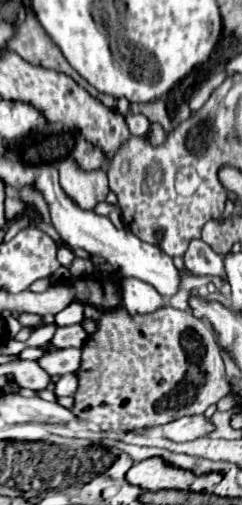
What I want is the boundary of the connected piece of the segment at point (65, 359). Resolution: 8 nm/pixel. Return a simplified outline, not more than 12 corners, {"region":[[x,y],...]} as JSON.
{"region":[[82,350],[50,352],[38,364],[50,376],[64,376],[80,368]]}

